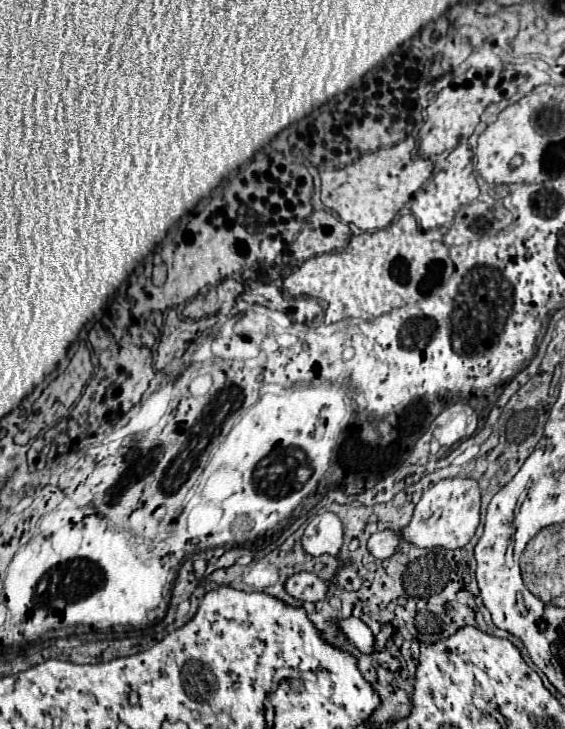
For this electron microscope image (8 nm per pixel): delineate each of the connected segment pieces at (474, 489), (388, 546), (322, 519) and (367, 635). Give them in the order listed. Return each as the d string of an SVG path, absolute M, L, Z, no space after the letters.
M452 477L438 481L432 489L424 493L420 503L414 509L414 517L410 525L404 529L404 535L410 543L418 547L446 547L446 549L460 549L464 547L480 519L480 491L478 483L468 477Z
M380 531L374 533L368 542L367 548L376 559L386 559L392 556L400 544L399 536L396 531Z
M320 513L316 515L304 535L302 535L302 549L312 557L320 557L324 553L336 555L342 547L342 523L334 513Z
M346 617L338 621L340 631L346 635L346 639L364 655L372 655L374 653L374 635L370 631L370 627L366 623L362 623L362 619L358 617Z

